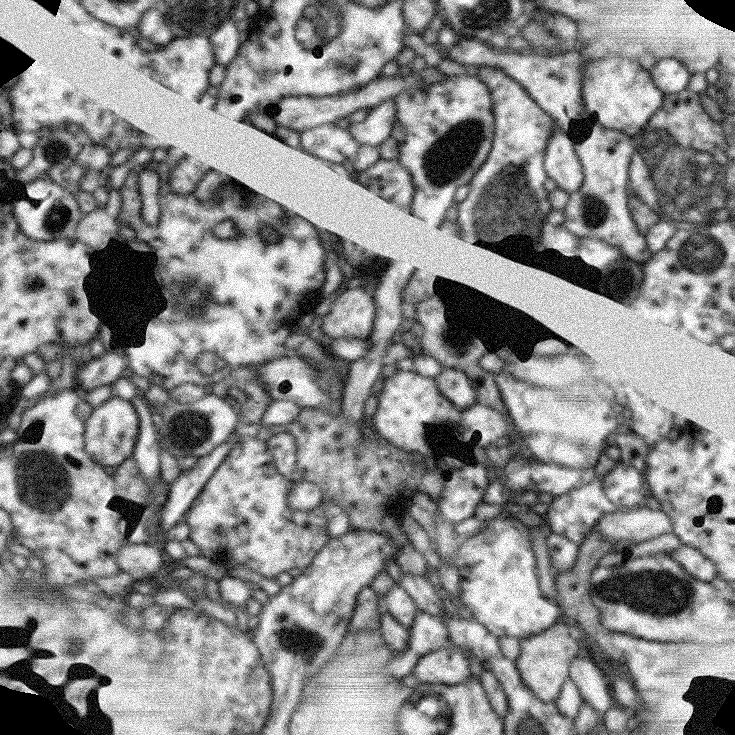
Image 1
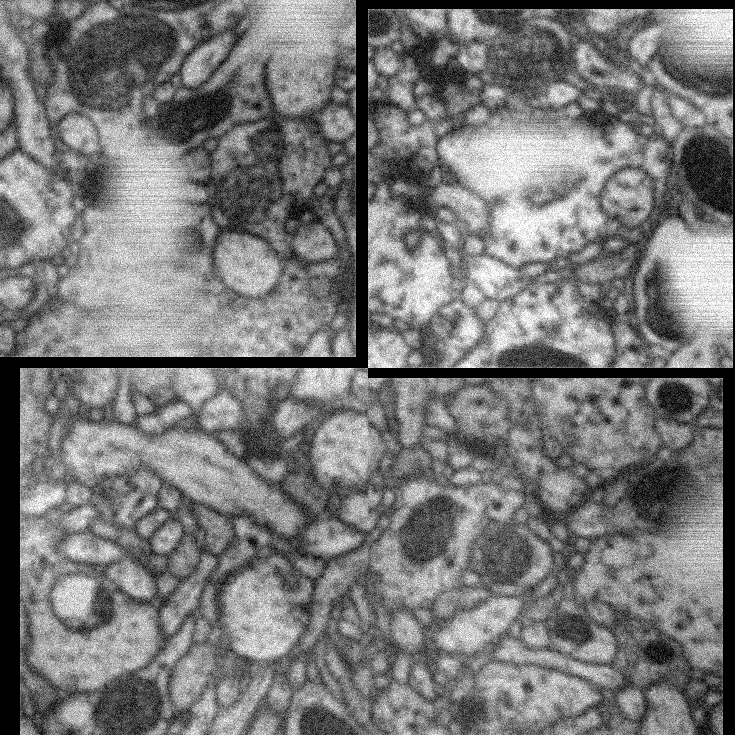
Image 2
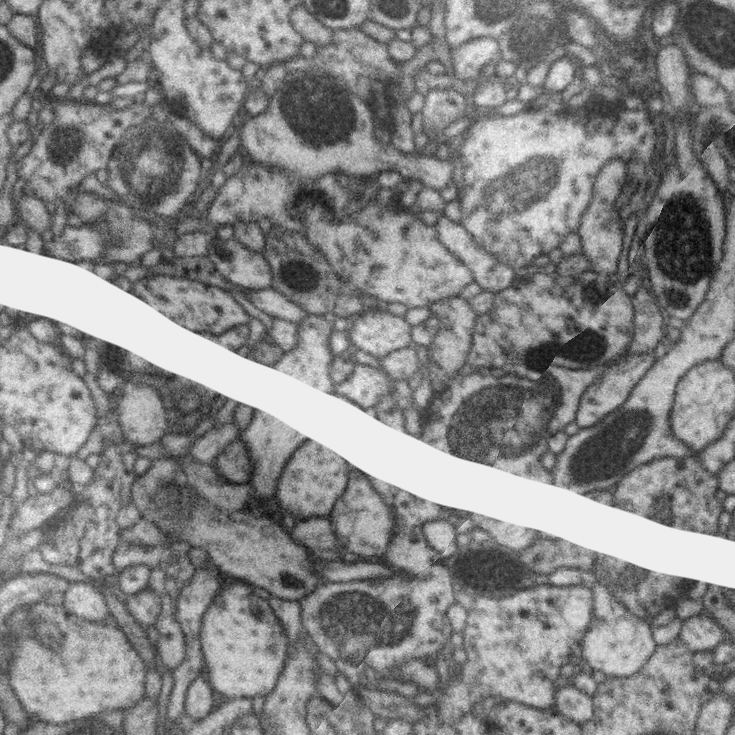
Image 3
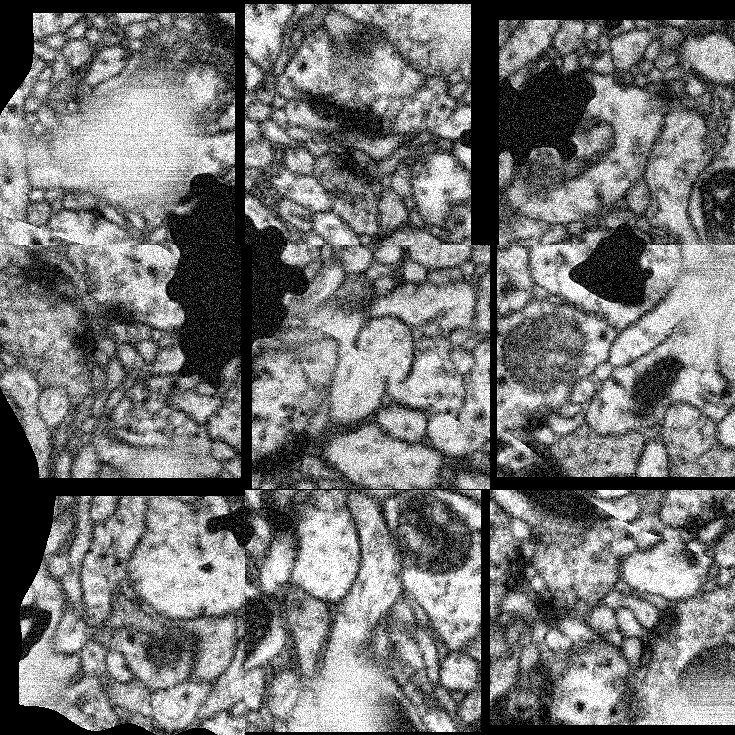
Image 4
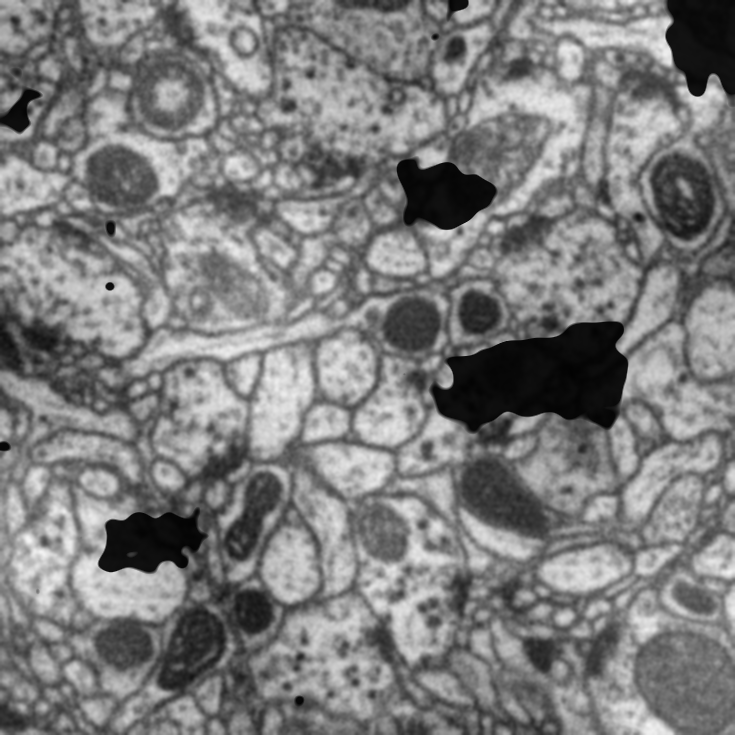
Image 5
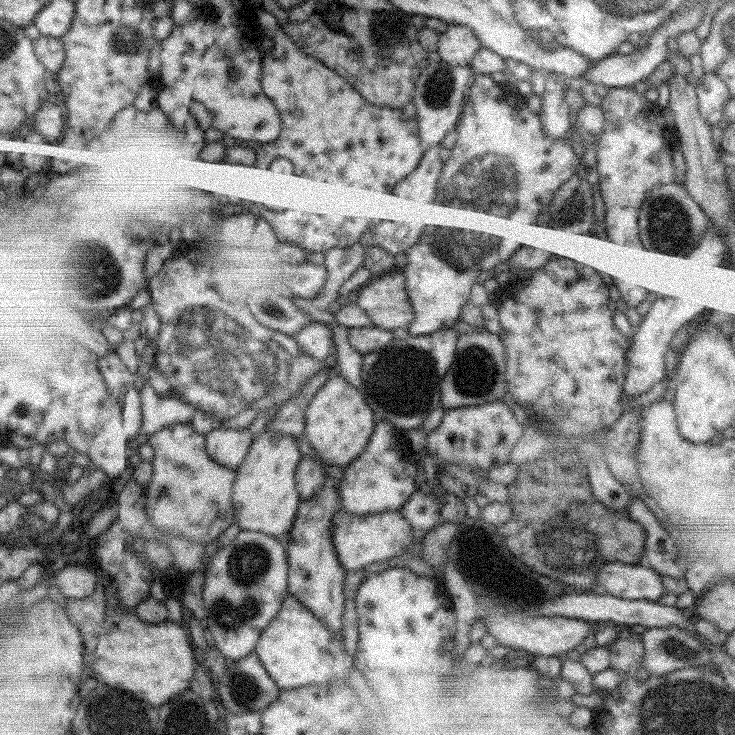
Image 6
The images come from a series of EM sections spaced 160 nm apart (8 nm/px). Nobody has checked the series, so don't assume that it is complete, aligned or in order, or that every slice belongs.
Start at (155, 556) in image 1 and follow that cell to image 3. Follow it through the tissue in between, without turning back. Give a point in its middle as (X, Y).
(34, 212)

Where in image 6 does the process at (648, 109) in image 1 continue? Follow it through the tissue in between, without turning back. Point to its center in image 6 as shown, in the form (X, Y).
(710, 383)

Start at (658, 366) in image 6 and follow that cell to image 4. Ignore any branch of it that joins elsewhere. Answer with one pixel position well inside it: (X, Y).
(691, 292)

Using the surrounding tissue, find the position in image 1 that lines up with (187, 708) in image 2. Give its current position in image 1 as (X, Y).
(562, 699)

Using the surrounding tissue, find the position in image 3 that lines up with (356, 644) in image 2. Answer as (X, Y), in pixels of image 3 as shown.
(323, 671)

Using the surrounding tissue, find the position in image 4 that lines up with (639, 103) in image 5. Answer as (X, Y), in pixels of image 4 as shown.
(690, 118)

